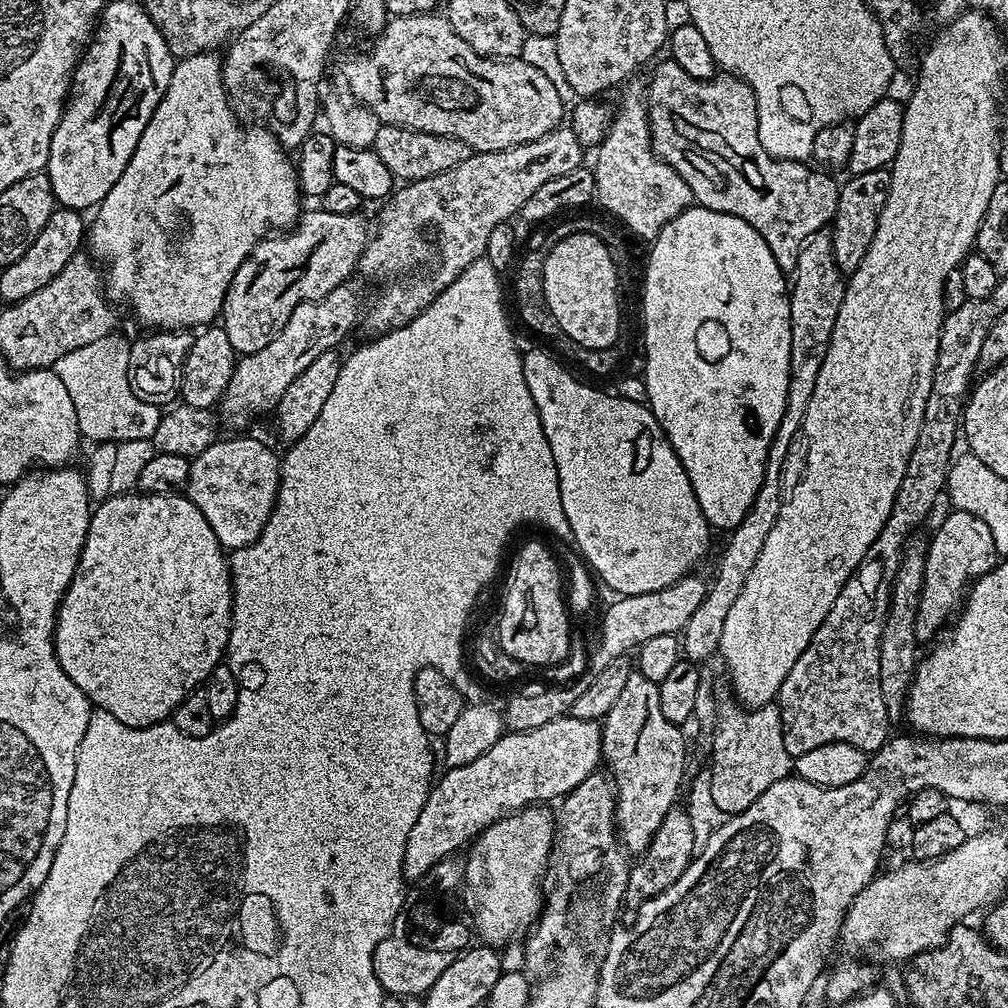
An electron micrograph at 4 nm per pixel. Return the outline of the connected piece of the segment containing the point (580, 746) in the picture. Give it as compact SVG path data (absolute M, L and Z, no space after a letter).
M567 714L560 716L556 720L546 722L545 725L538 726L537 729L526 730L525 732L510 732L505 731L498 742L494 742L494 746L490 746L490 750L486 750L486 754L482 754L482 758L474 758L474 762L466 762L466 766L458 766L457 768L448 768L445 771L445 776L435 781L429 787L428 797L422 806L422 814L418 814L418 822L414 822L414 826L410 830L410 838L406 838L406 854L404 855L404 879L408 882L415 882L426 875L439 860L449 859L456 851L469 842L475 841L476 837L480 835L484 829L491 826L495 820L500 820L503 816L509 816L511 812L519 812L522 808L531 808L533 806L543 805L545 802L552 802L548 800L559 801L561 798L573 792L587 776L591 776L593 772L597 771L602 764L602 728L597 721L583 720L577 716Z

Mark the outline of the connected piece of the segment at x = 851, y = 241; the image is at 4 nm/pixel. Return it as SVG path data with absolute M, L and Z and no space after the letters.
M879 168L866 174L849 175L848 181L843 181L836 217L830 225L834 258L841 273L850 274L858 270L862 258L866 258L866 250L870 250L870 242L874 242L874 230L878 230L880 211L886 206L891 177L888 168Z

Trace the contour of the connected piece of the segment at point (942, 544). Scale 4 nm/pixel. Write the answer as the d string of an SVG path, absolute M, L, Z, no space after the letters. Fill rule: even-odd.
M955 510L949 513L928 540L926 574L916 615L916 638L920 642L931 641L959 613L972 581L985 576L998 563L994 538L986 522L974 518L974 514Z

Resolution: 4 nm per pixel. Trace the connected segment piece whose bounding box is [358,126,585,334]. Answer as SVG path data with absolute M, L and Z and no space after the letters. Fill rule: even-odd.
M561 126L534 142L526 142L497 152L473 152L470 158L466 158L466 162L458 162L458 166L454 166L450 170L442 170L442 174L434 174L430 178L413 180L397 187L381 207L385 208L380 212L380 221L374 224L374 231L371 233L367 246L364 247L364 253L360 256L358 265L359 275L362 274L366 279L380 284L380 293L373 298L372 305L369 308L367 305L366 308L366 320L368 316L368 328L372 331L372 334L392 332L396 328L406 326L415 316L422 314L422 310L426 310L426 306L430 306L434 302L434 298L438 298L438 294L442 294L442 290L446 290L446 286L454 283L468 266L484 256L486 242L490 242L490 233L493 232L494 226L509 223L513 219L511 216L515 217L519 213L520 207L524 205L526 198L530 198L530 194L534 194L534 190L546 186L546 182L550 182L554 178L562 178L562 174L570 174L574 169L581 167L583 160L580 159L583 158L584 152L585 149L580 144L572 127Z

